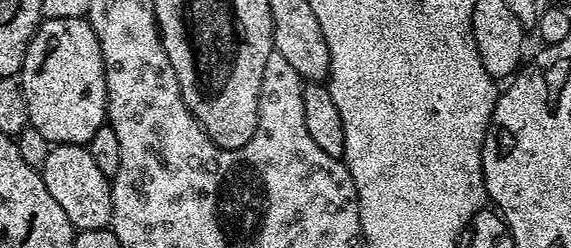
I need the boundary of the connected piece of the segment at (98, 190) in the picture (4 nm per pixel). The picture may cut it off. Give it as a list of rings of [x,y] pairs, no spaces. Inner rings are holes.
[[[52,145],[46,155],[46,163],[38,170],[46,183],[46,191],[54,195],[58,207],[66,211],[73,230],[107,229],[112,223],[112,182],[94,164],[94,158],[82,145]]]

